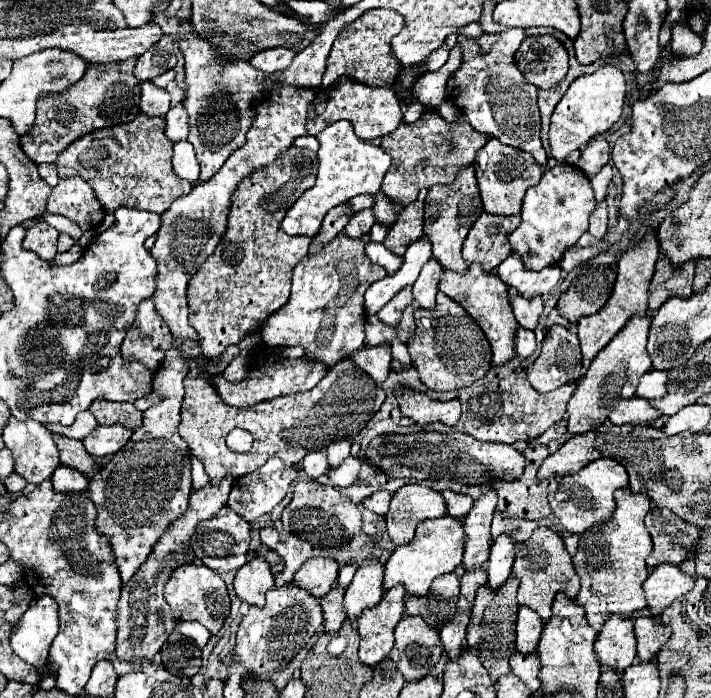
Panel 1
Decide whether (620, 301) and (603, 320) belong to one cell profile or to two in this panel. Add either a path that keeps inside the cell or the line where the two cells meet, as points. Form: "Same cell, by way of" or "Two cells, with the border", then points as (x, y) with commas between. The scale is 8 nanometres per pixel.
Same cell, by way of (614, 309)

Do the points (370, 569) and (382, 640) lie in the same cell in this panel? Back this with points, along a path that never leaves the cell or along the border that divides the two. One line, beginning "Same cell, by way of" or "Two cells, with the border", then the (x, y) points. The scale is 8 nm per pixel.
Two cells, with the border (355, 624), (361, 612), (364, 612), (367, 608), (377, 606), (386, 591)

